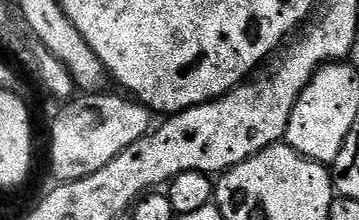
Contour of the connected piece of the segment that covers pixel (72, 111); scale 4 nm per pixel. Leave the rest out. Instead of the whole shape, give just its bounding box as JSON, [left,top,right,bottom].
[49,91,155,182]

